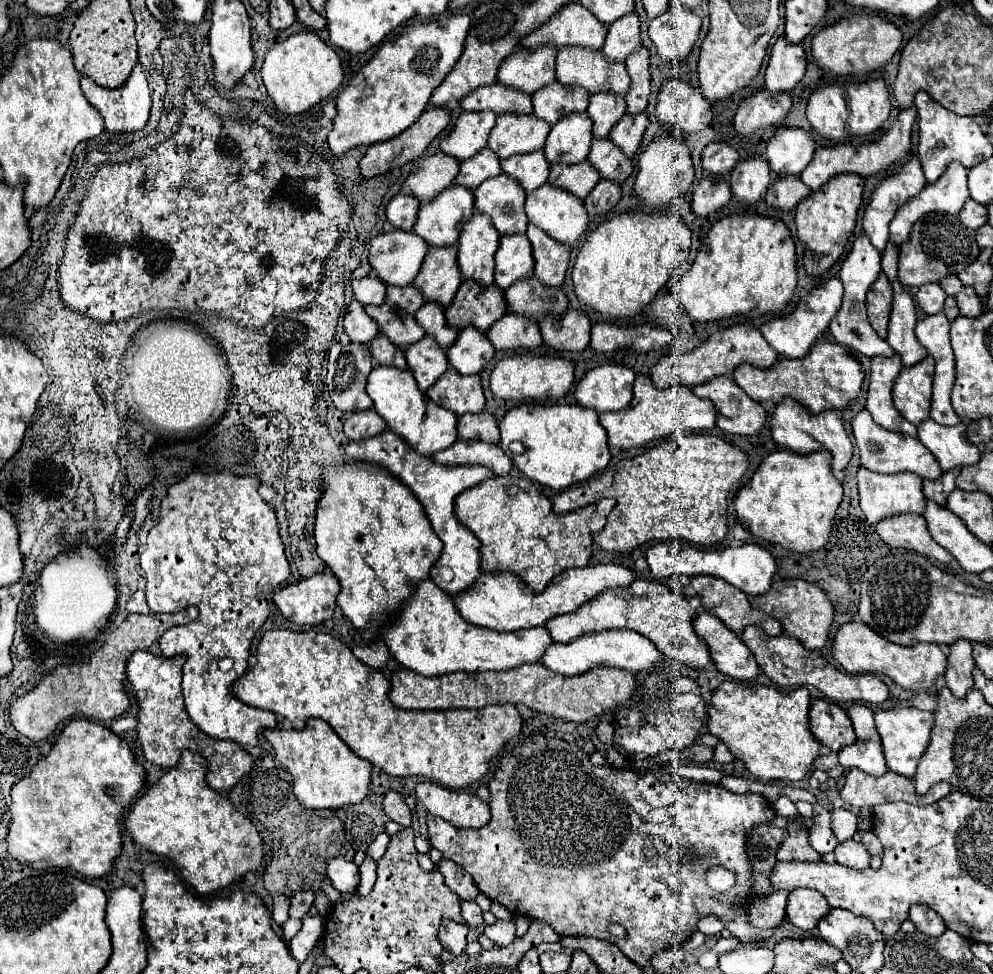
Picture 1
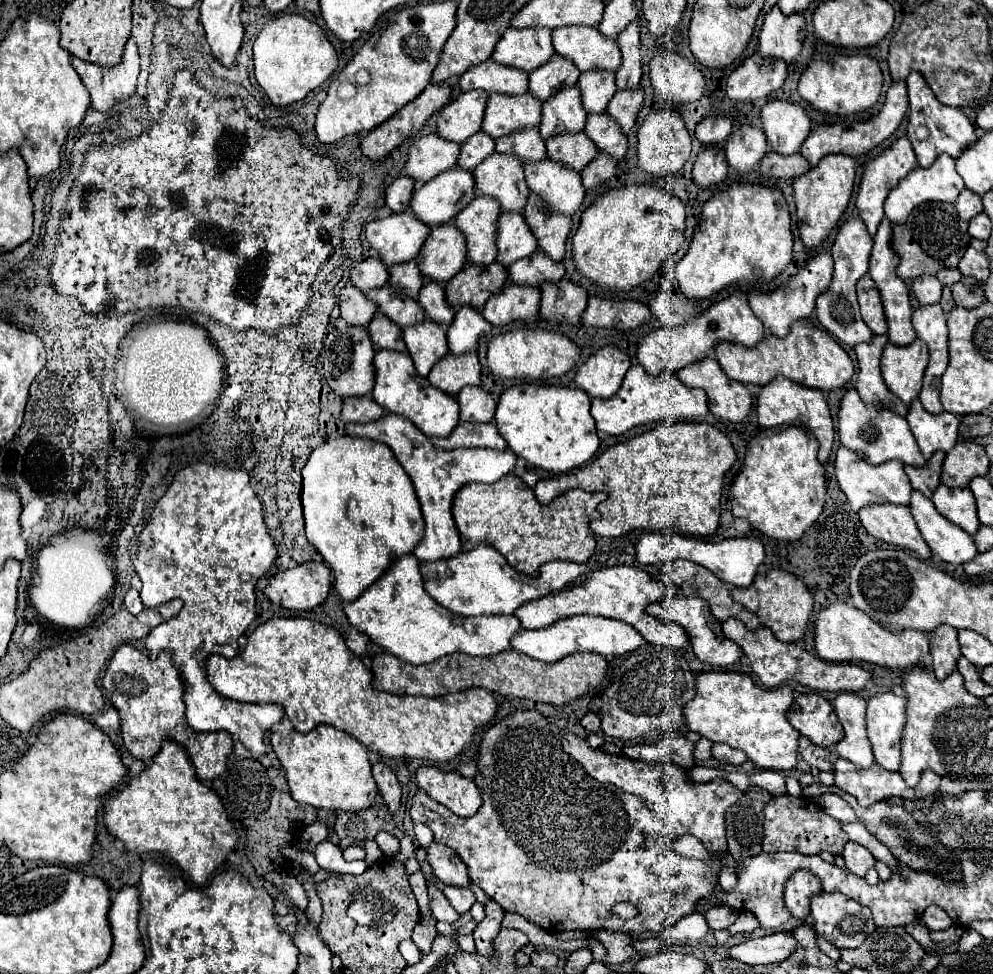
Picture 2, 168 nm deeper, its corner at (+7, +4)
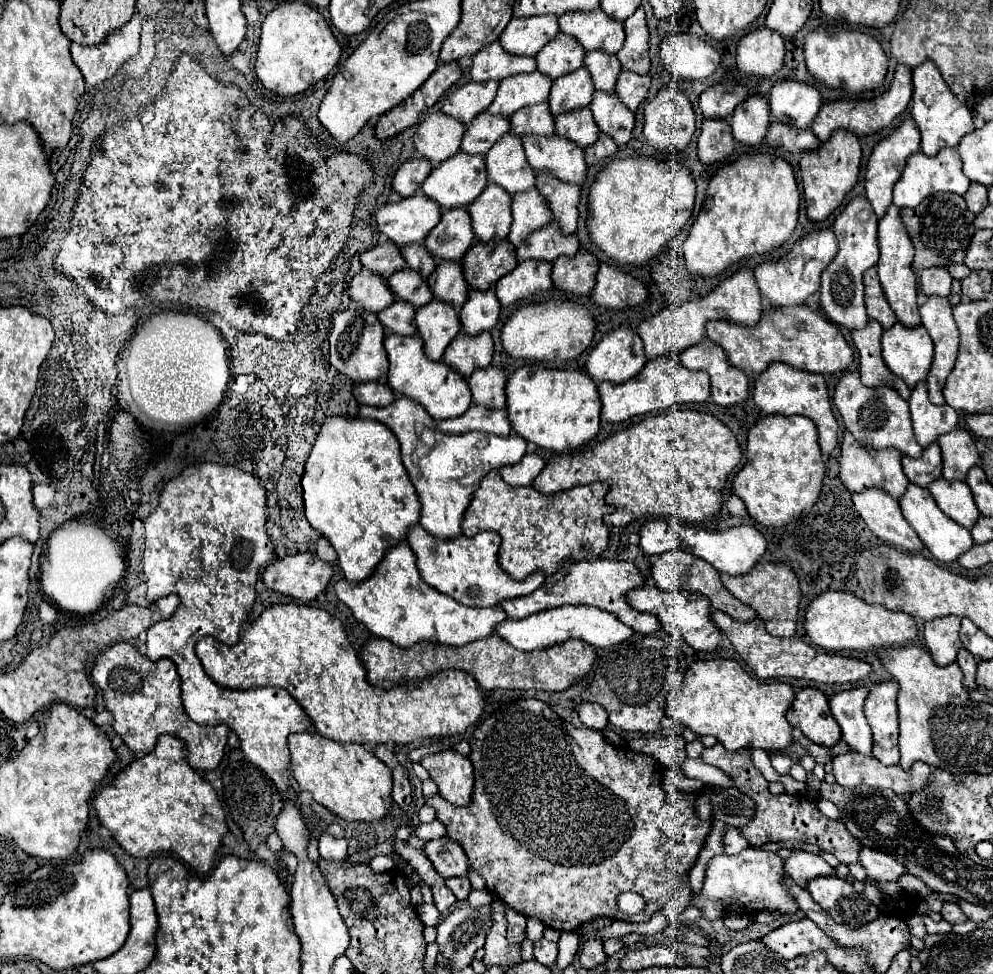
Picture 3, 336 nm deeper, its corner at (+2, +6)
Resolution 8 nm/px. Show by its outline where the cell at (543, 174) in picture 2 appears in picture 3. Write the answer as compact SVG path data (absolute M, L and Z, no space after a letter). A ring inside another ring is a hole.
M525 136L523 140L527 162L535 172L549 170L555 178L581 186L585 178L585 158L583 150L577 148L571 140L543 136Z

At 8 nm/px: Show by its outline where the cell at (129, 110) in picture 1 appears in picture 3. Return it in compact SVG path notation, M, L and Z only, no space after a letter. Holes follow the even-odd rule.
M135 12L123 28L111 32L101 44L97 46L83 46L83 44L79 46L75 42L71 44L73 62L77 64L89 86L97 86L103 80L111 78L123 62L127 62L131 56L139 52L141 22L143 20L139 12Z

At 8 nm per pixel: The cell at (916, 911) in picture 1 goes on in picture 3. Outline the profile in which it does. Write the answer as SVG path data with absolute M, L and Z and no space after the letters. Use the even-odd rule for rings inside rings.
M945 902L945 904L943 904L941 916L943 916L943 920L947 920L947 922L951 922L951 924L957 924L957 922L965 922L965 920L967 920L965 914L963 914L963 918L961 918L961 908L959 908L957 904L951 904L951 902Z

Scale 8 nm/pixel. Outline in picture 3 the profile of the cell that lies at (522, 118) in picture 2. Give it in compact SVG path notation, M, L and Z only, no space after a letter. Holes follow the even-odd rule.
M537 70L529 74L523 72L517 76L509 76L499 82L499 90L493 104L489 106L489 112L501 116L513 116L523 106L545 102L551 90L551 82L553 80L549 80L549 76Z

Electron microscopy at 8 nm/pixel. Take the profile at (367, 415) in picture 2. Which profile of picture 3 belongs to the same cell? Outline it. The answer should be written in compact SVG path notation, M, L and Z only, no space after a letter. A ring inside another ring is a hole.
M379 382L379 384L357 384L355 386L355 398L359 404L369 404L369 406L387 406L395 400L393 390Z

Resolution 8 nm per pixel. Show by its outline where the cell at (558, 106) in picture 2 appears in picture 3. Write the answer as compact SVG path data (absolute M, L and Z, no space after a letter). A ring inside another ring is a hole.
M585 66L577 68L577 72L571 72L569 76L561 76L561 80L553 80L549 94L549 106L553 116L589 106L593 92L593 78L589 76L589 70Z

